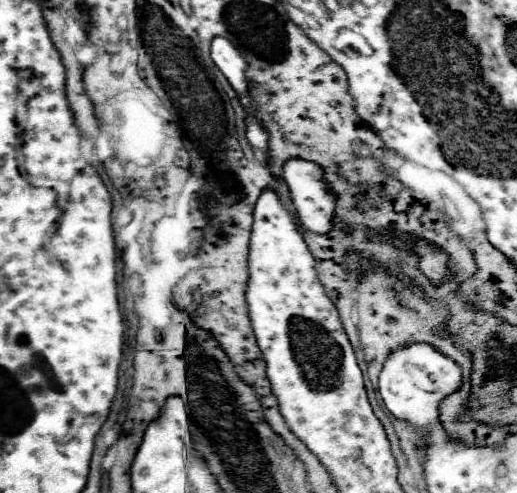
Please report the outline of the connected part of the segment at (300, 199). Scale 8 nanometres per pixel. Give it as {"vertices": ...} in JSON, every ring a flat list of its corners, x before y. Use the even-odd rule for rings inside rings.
{"vertices":[[289,159,283,179,291,189,299,221,313,233,329,233,335,197,329,197,327,184,321,179,321,169,305,159]]}

